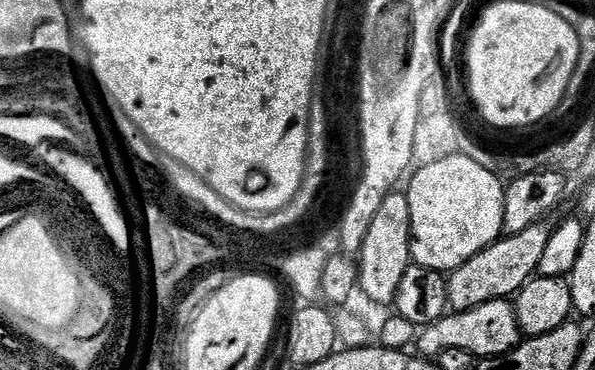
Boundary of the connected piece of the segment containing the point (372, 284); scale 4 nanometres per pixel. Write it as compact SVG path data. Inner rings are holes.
M390 193L378 203L359 252L359 291L373 303L392 304L399 293L399 281L403 281L403 273L411 266L413 230L409 197L405 193L397 194Z

